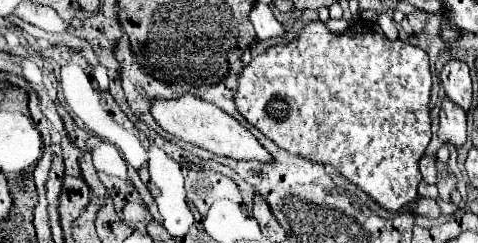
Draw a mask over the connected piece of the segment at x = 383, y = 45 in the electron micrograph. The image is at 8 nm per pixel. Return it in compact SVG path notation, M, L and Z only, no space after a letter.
M321 21L307 23L301 31L295 33L295 39L289 43L279 43L269 47L265 53L251 59L249 65L239 73L239 87L235 93L235 107L237 111L253 125L257 127L265 137L275 141L279 147L297 153L305 159L311 159L315 163L331 165L335 167L345 179L349 179L353 185L361 187L375 203L379 203L387 211L399 211L401 207L413 203L417 199L417 185L421 183L419 173L419 159L427 149L427 143L431 141L431 109L429 109L429 97L431 97L431 71L429 71L429 57L423 49L407 43L407 41L389 41L381 27L375 21L359 21L351 25L343 33L331 33Z

